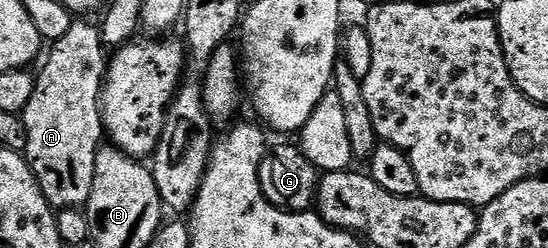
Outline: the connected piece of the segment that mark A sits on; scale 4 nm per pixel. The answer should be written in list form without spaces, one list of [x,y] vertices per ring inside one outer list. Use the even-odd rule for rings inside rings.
[[[72,23],[69,34],[54,41],[50,48],[47,61],[46,56],[42,61],[43,69],[37,72],[33,98],[29,98],[29,106],[25,106],[21,117],[27,131],[25,155],[52,208],[62,210],[86,205],[93,190],[96,154],[105,136],[101,97],[109,60],[106,55],[103,57],[105,45],[96,25],[94,28],[91,24]]]

